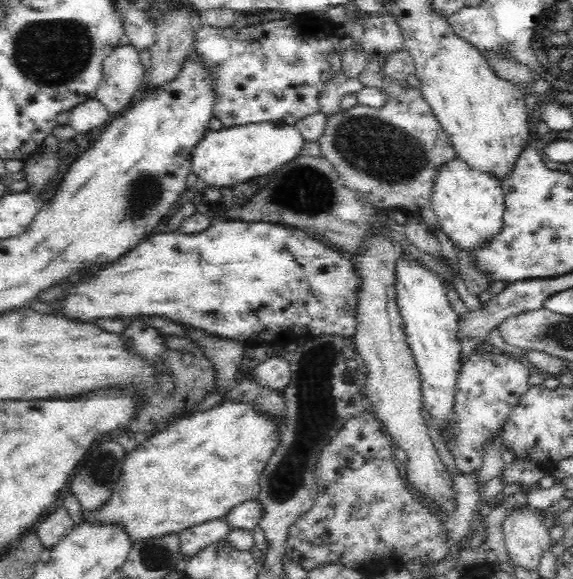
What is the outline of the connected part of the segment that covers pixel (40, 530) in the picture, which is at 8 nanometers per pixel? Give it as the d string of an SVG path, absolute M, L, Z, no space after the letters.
M60 506L49 511L33 531L45 550L58 545L74 529L74 526L75 523L70 519L68 512Z

